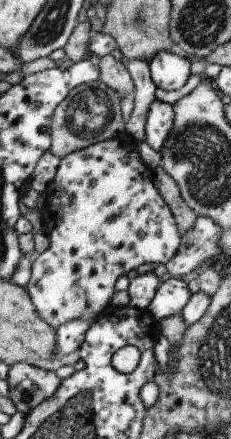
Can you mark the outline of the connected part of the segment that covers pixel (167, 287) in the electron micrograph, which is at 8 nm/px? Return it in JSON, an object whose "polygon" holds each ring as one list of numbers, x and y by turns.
{"polygon":[[173,276,165,277,148,310,161,322,173,313,182,311,192,296,185,280]]}

